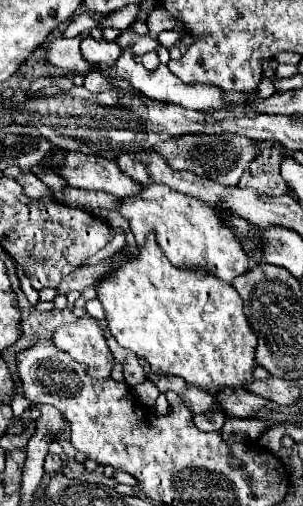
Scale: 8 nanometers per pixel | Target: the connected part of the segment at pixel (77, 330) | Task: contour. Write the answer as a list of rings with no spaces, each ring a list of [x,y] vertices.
[[[85,314],[73,324],[63,324],[53,332],[51,342],[67,352],[73,360],[83,364],[95,380],[107,380],[111,376],[115,358],[103,336],[103,328],[95,318]]]

